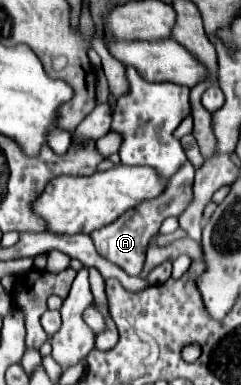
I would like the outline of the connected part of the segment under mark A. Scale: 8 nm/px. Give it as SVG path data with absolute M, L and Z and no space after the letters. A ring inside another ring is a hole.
M186 162L168 182L166 190L148 202L142 202L138 208L134 208L132 212L126 212L124 216L120 216L116 222L108 224L102 230L92 232L92 240L94 246L98 250L100 256L108 258L110 262L118 264L120 268L124 268L124 272L128 272L130 276L140 276L142 266L144 266L144 256L146 256L146 248L148 242L158 234L160 224L170 218L170 216L180 216L190 204L192 204L192 184L194 184L194 166L190 162Z

